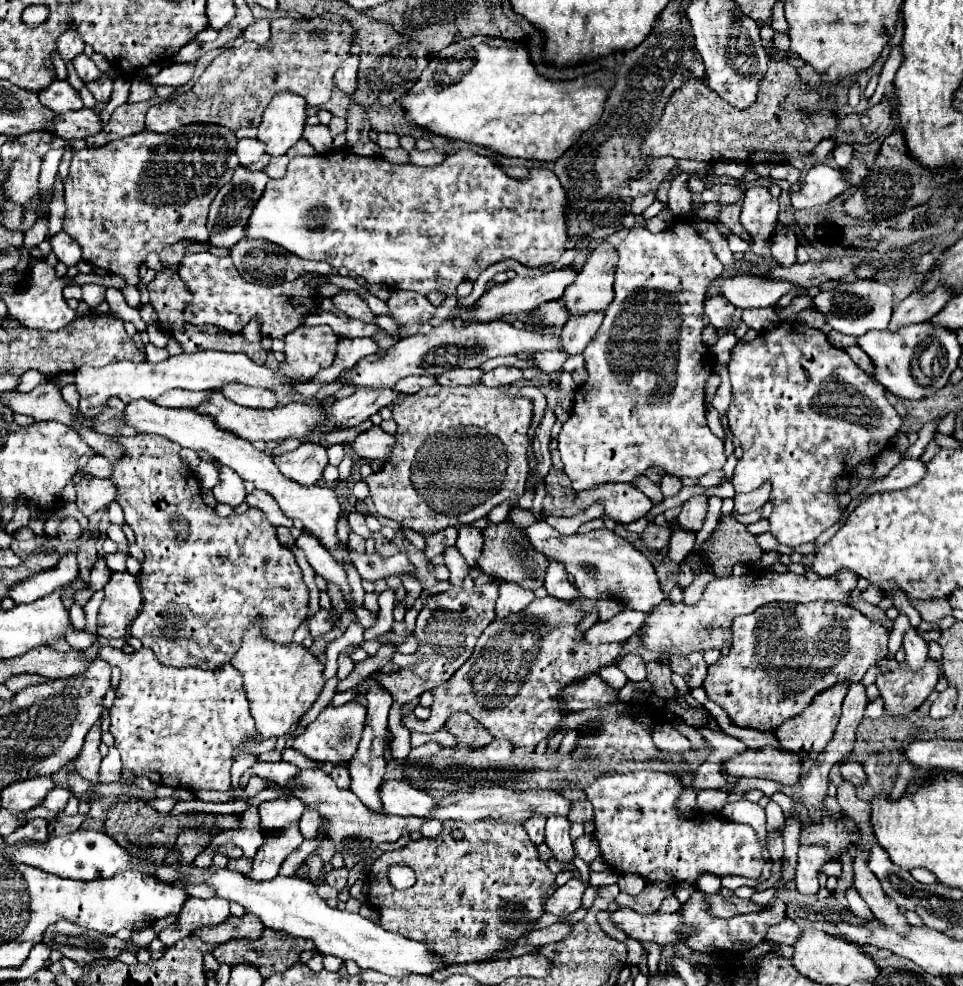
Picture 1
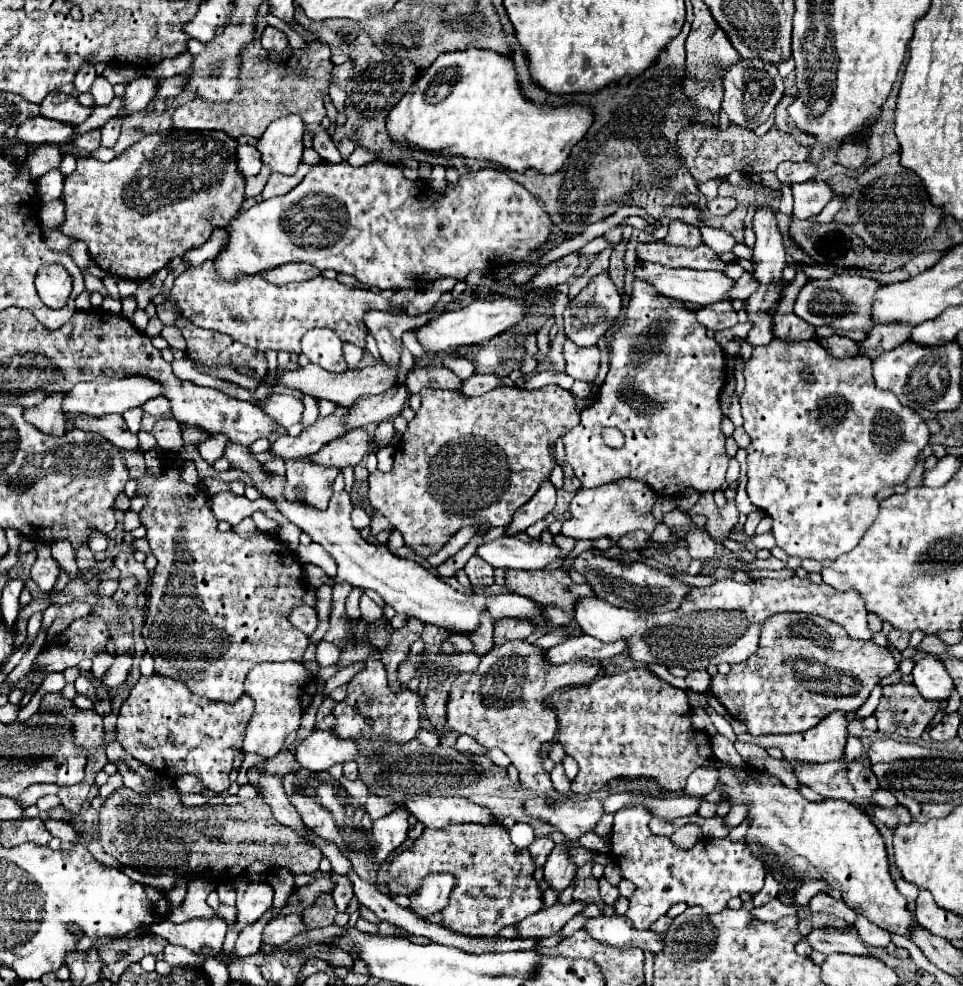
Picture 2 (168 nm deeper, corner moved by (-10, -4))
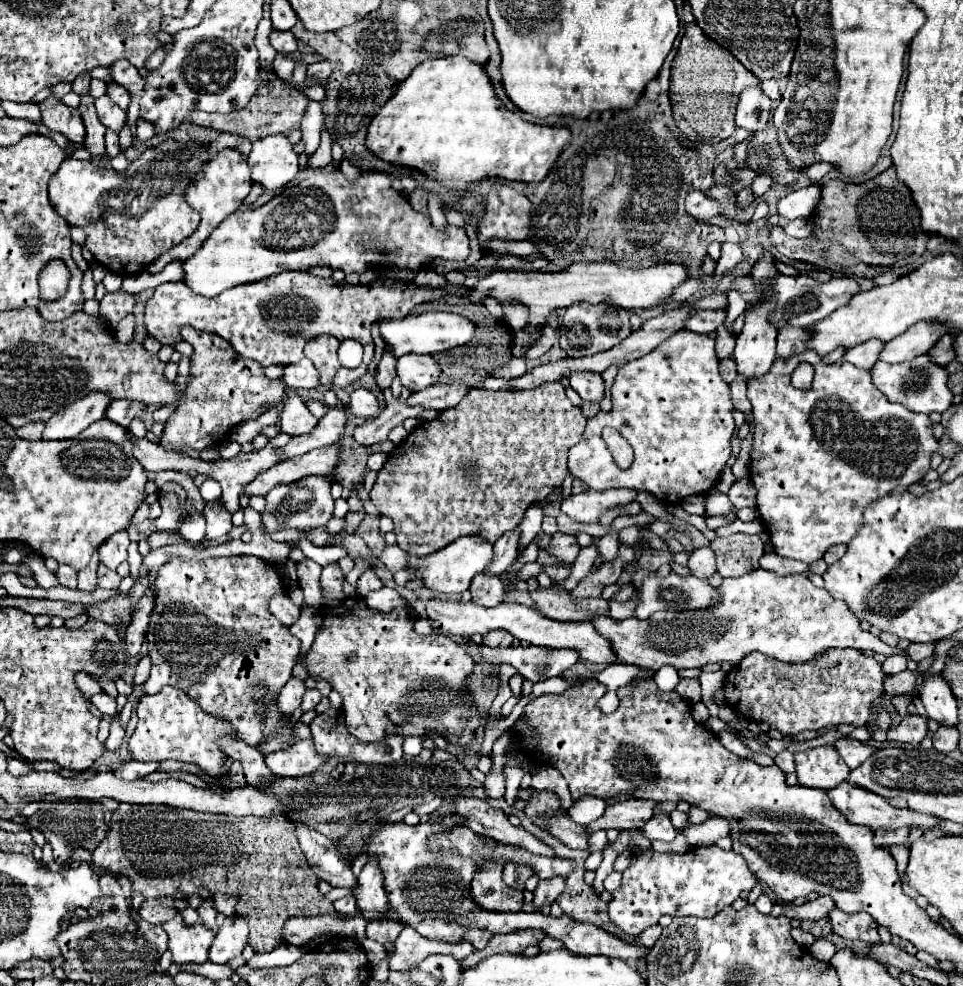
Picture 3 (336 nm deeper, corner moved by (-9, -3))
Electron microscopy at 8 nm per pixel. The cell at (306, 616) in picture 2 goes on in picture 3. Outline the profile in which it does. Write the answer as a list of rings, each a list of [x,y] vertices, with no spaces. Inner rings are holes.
[[[277,593],[269,601],[269,613],[275,615],[285,625],[293,625],[299,619],[301,607],[295,605],[287,593]]]

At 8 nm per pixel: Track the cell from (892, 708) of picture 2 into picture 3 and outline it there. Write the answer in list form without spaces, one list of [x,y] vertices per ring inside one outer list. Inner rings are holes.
[[[907,715],[899,723],[899,727],[887,731],[887,739],[889,741],[911,743],[913,747],[917,747],[923,741],[925,735],[927,735],[927,719],[919,717],[919,715]]]

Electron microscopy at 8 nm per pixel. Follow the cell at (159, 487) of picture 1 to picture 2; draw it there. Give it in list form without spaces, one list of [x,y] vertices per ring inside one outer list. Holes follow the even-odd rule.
[[[168,454],[168,466],[162,466],[160,476],[146,470],[136,482],[138,496],[146,496],[140,520],[146,528],[150,550],[158,558],[158,566],[152,570],[148,586],[150,600],[142,628],[146,650],[156,660],[156,672],[182,680],[198,696],[232,702],[244,694],[244,680],[254,664],[302,660],[310,640],[288,620],[292,608],[300,606],[306,594],[304,570],[294,552],[286,550],[282,540],[268,536],[262,530],[252,532],[248,538],[242,538],[236,532],[220,532],[216,528],[214,512],[208,506],[204,486],[182,482],[176,456],[172,454]]]

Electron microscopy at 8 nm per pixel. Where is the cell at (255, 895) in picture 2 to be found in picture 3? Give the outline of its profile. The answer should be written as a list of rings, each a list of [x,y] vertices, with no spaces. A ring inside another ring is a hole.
[[[239,915],[227,917],[219,933],[215,935],[213,947],[209,949],[209,961],[223,965],[239,957],[243,947],[247,945],[247,935],[249,935],[249,927],[245,919],[241,919]]]

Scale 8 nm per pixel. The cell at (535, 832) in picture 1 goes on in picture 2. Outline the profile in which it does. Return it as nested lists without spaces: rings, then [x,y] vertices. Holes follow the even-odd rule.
[[[542,836],[542,838],[536,838],[530,846],[528,846],[528,852],[534,856],[534,864],[536,868],[538,866],[544,866],[550,850],[554,848],[554,842],[548,838],[548,836]]]

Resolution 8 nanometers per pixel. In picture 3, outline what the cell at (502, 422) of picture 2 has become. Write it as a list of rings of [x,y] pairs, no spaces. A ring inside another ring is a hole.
[[[545,383],[537,389],[531,391],[481,391],[481,389],[473,389],[469,391],[457,407],[453,409],[445,409],[439,413],[437,419],[433,421],[425,421],[421,425],[417,425],[417,429],[401,443],[393,449],[393,453],[389,453],[387,463],[383,465],[383,469],[377,473],[377,481],[369,493],[373,505],[377,507],[377,511],[389,519],[393,519],[395,523],[395,535],[397,535],[397,545],[409,553],[409,555],[429,555],[435,553],[443,547],[447,547],[449,543],[453,543],[455,539],[463,537],[463,535],[475,535],[481,537],[489,543],[495,543],[503,533],[507,533],[509,529],[515,529],[519,525],[519,521],[523,519],[523,513],[527,511],[529,505],[543,501],[555,487],[561,487],[563,479],[569,475],[567,471],[567,453],[569,449],[581,441],[581,435],[585,431],[585,423],[587,419],[583,417],[581,409],[575,407],[569,397],[565,395],[565,387],[561,383]]]

